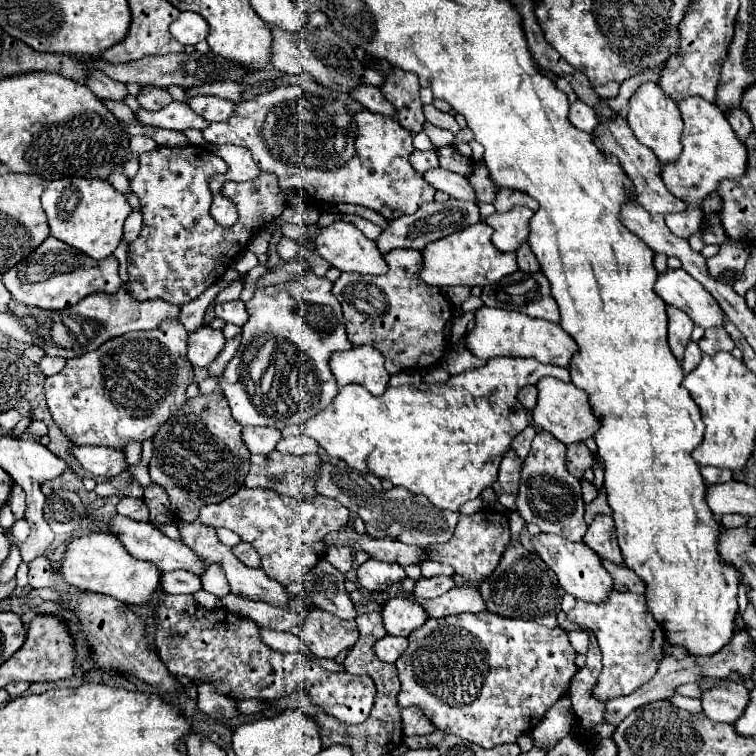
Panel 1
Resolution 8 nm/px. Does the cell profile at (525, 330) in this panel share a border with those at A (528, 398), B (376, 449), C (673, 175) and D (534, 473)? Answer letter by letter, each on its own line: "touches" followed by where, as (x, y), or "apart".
A: apart
B: touches (529, 358)
C: apart
D: apart

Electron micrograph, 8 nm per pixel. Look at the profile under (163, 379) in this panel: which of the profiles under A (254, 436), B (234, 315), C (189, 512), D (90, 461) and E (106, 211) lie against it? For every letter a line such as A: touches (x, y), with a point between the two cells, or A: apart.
A: apart
B: apart
C: touches (169, 418)
D: touches (99, 446)
E: apart

